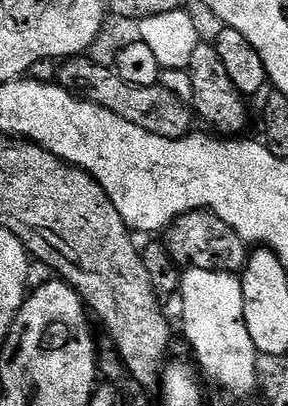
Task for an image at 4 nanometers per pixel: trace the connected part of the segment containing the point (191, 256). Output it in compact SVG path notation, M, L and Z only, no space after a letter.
M206 209L180 214L163 231L163 245L174 266L185 270L203 269L212 274L240 275L247 257L245 242L246 239L235 228L231 228L231 224L219 220L219 216Z

